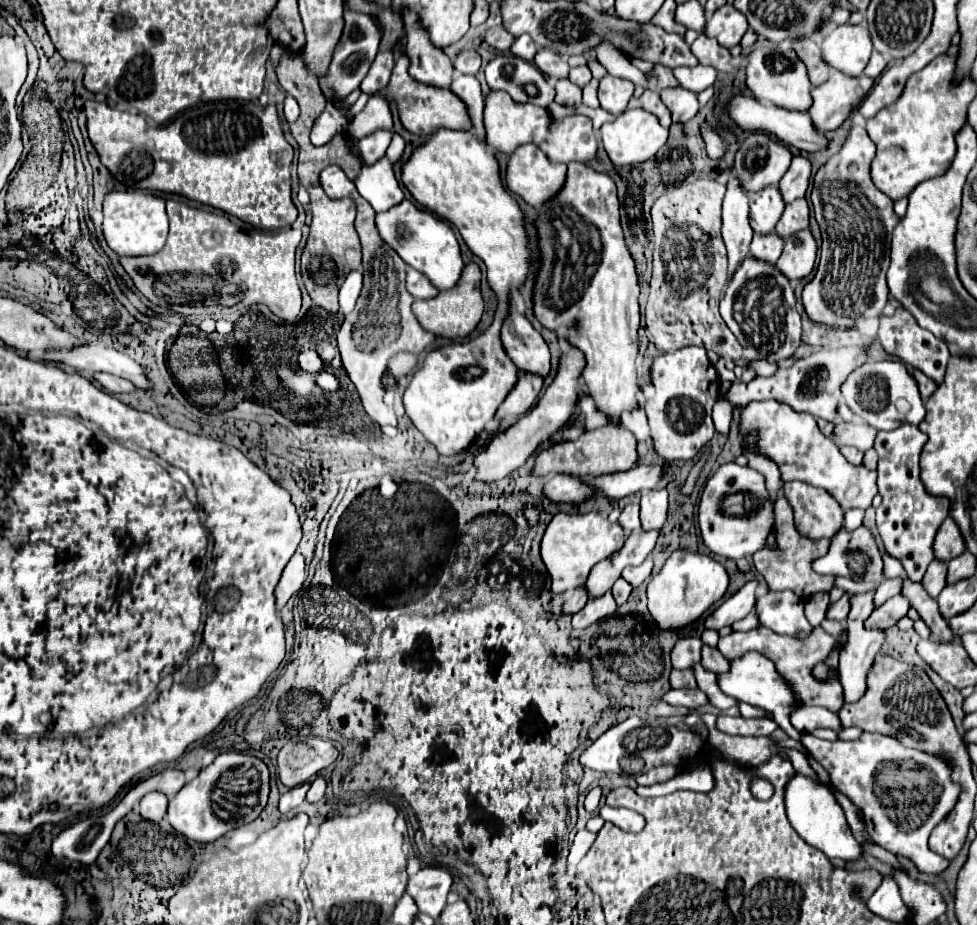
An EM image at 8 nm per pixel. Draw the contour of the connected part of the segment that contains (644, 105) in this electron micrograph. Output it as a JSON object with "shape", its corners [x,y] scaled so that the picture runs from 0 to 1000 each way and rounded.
{"shape":[[[660,96],[660,101],[654,107],[646,107],[644,116],[656,116],[656,118],[672,124],[672,129],[675,129],[675,133],[679,137],[683,137],[683,139],[687,137],[687,122],[679,114],[679,109],[677,109],[677,105],[675,105],[675,101],[670,96]]]}

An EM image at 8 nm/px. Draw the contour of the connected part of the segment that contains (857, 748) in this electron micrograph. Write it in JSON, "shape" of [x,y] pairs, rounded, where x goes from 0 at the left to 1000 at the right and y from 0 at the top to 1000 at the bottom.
{"shape":[[[822,792],[822,805],[849,834],[851,846],[861,857],[865,857],[877,872],[881,872],[885,881],[887,898],[896,907],[896,911],[900,911],[902,916],[906,916],[916,924],[930,926],[941,937],[941,942],[965,942],[969,937],[969,929],[955,922],[949,914],[955,894],[963,885],[967,885],[967,881],[980,868],[980,859],[982,859],[982,851],[971,840],[973,827],[969,823],[957,816],[953,816],[955,821],[949,821],[949,814],[939,810],[928,810],[916,797],[908,797],[900,792],[881,792],[881,797],[875,801],[842,801],[828,792]]]}

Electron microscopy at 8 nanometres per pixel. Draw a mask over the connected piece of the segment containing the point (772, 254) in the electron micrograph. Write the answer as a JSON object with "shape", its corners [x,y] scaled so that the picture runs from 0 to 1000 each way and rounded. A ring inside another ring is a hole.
{"shape":[[[795,250],[787,252],[787,254],[771,254],[771,261],[769,261],[769,269],[767,274],[773,278],[773,280],[779,280],[779,282],[785,282],[785,284],[795,284],[799,271],[801,271],[801,265],[803,265],[803,258],[799,258],[795,254]]]}

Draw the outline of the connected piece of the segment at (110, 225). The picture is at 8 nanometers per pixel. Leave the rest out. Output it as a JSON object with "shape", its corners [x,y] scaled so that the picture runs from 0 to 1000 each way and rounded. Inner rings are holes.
{"shape":[[[144,204],[129,205],[126,209],[116,206],[105,217],[105,232],[104,250],[107,261],[120,276],[157,276],[167,269],[173,241],[171,241],[171,230],[169,230],[169,215],[165,215],[164,212]]]}

